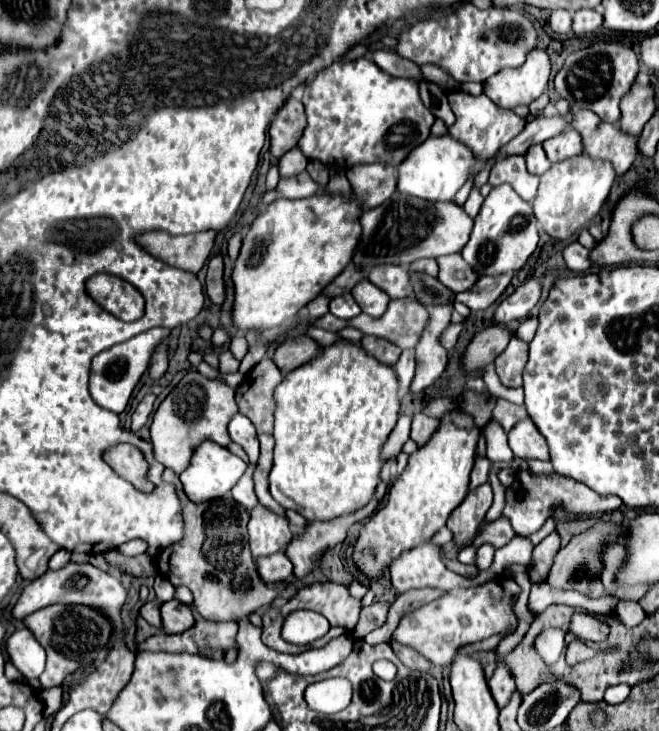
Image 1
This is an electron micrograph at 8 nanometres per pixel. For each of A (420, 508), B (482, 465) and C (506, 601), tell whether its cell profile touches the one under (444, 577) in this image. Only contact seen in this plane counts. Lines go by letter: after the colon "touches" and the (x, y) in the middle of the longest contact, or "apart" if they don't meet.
A: touches (407, 551)
B: apart
C: touches (455, 588)

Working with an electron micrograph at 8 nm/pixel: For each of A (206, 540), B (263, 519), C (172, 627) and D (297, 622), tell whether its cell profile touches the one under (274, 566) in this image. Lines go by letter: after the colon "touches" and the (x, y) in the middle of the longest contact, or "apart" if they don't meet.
A: touches (261, 575)
B: touches (270, 554)
C: apart
D: apart

